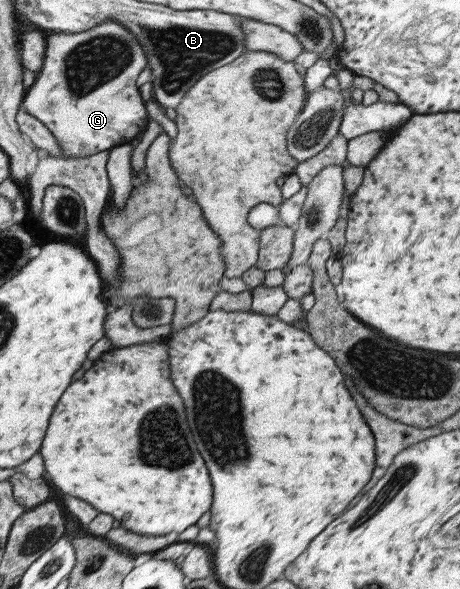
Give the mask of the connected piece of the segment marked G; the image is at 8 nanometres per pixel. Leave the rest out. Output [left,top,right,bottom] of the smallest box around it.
[21,19,149,158]

